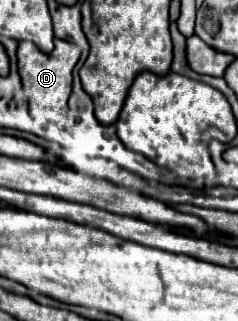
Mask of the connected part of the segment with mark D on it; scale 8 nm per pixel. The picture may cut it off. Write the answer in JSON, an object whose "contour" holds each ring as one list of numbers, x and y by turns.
{"contour":[[55,38,55,50,51,54,43,54,33,42,19,42,17,58,19,58,19,76,23,80,23,90,29,102,29,114,35,122,33,132,41,138,53,138,57,132,65,128,67,122,67,100,71,96,73,86,73,68,81,56,81,48]]}

